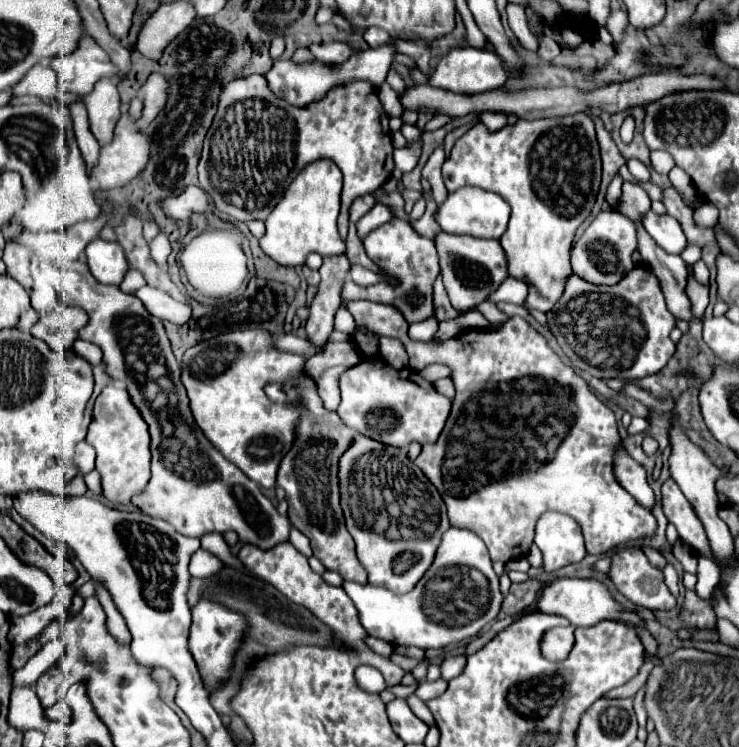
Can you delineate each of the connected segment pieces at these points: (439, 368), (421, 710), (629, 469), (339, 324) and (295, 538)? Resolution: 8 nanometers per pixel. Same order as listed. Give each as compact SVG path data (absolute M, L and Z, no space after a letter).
M431 364L427 365L425 369L421 369L419 375L421 375L423 379L427 379L429 383L433 383L433 381L437 381L437 379L441 379L441 377L449 377L449 371L447 371L445 365Z
M412 694L407 697L407 702L417 717L427 723L428 726L435 726L435 720L431 711L425 703L421 701L421 699L419 699L415 694Z
M621 449L615 457L615 477L619 477L619 483L641 503L641 507L653 511L655 493L647 481L647 471L643 465L631 459L631 455L625 449Z
M345 307L337 310L337 315L335 315L335 329L343 331L343 333L351 333L355 329L355 319L351 317L351 313Z
M293 529L293 531L291 531L289 541L291 541L299 551L303 551L305 557L311 557L311 555L313 555L313 553L311 553L311 547L309 547L309 539L307 539L299 529Z

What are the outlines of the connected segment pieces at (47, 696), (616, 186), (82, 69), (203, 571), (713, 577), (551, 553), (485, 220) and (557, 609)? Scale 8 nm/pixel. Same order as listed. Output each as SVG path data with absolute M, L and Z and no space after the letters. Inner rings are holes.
M51 667L45 675L39 677L39 681L35 685L35 691L37 691L39 701L41 701L43 707L51 707L57 701L57 681L55 681L55 675L57 675L57 667Z
M615 175L613 181L611 181L611 185L609 185L609 189L607 189L607 201L609 201L609 205L611 205L612 209L615 209L615 205L617 205L620 196L621 175Z
M83 35L79 47L69 55L57 55L51 67L61 79L63 91L85 95L101 77L115 77L117 69L111 65L107 53L89 35Z
M199 549L197 553L193 553L193 557L189 561L189 573L193 577L215 575L221 567L223 567L223 563L215 555L211 555L209 551L205 551L205 549Z
M705 555L699 557L699 567L697 567L697 593L703 599L711 599L711 591L715 589L715 583L719 583L719 567L713 559Z
M563 513L541 515L537 521L535 545L543 553L545 573L553 573L569 563L577 563L587 555L581 527Z
M479 187L457 189L437 209L439 227L445 233L453 233L453 235L471 235L477 239L499 239L507 229L507 221L509 221L507 203L499 195L485 191L485 189L479 189Z
M559 579L559 581L553 581L543 591L543 597L539 601L539 611L549 613L549 615L567 617L571 621L571 627L589 627L589 625L595 625L595 623L605 621L605 619L629 621L631 625L643 627L643 621L635 613L629 613L619 603L615 603L615 599L609 595L607 587L595 579Z

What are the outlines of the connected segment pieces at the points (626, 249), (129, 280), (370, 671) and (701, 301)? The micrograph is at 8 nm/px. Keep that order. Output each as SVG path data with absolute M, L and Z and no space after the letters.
M601 211L595 221L585 229L581 239L575 243L571 251L571 267L573 271L595 285L615 285L623 275L627 275L635 265L631 261L633 251L637 249L635 225L631 219L619 215L617 211Z
M129 269L127 271L127 275L125 275L125 279L123 279L123 283L119 285L125 293L135 293L139 287L143 287L145 285L145 281L143 281L143 275L139 273L139 271L135 271L135 269Z
M359 665L355 669L355 679L359 681L357 685L367 693L381 693L387 687L383 675L371 665Z
M691 275L689 277L689 283L687 283L687 297L691 301L691 311L693 311L693 317L701 317L707 303L709 303L709 285L701 285L699 281L695 281L695 277Z

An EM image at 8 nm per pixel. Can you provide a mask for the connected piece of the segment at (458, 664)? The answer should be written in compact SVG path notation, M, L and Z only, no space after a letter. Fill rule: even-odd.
M465 654L446 657L440 666L441 678L450 681L461 674L467 662Z

